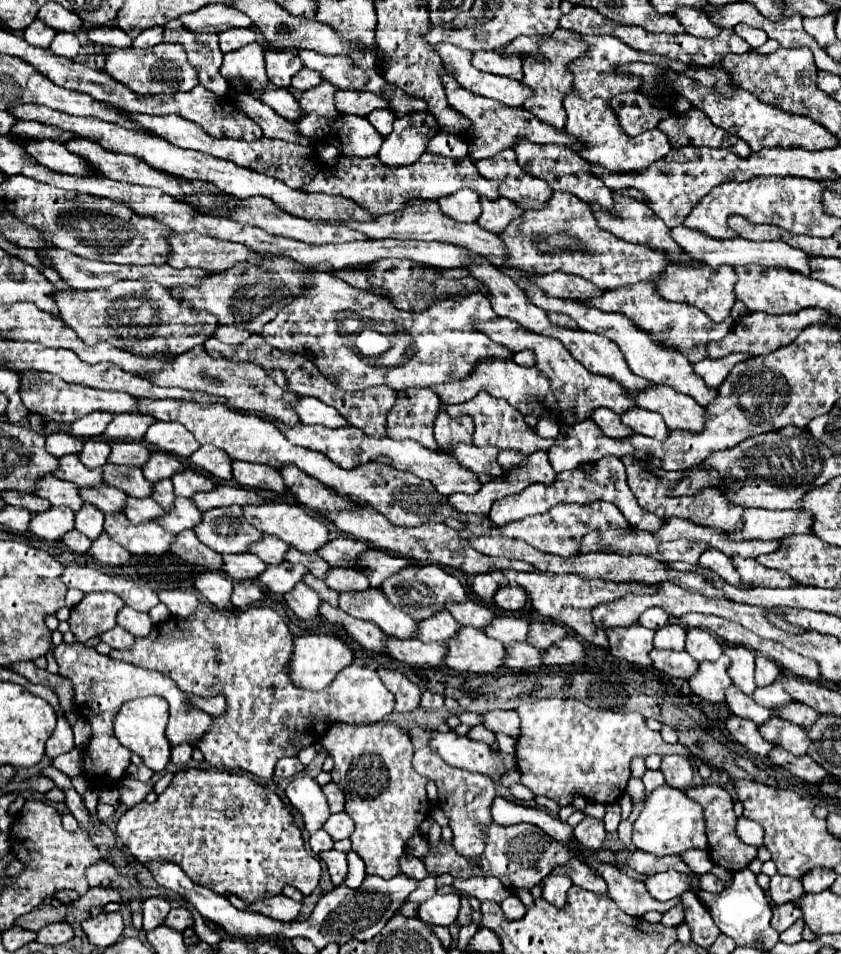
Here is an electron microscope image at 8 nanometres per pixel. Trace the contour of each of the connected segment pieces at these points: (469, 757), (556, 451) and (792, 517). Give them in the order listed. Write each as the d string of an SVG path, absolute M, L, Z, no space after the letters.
M433 730L429 748L451 766L481 772L491 778L499 778L499 774L505 770L501 760L495 758L493 750L487 744L473 742L467 736L457 736L455 732L443 734Z
M583 420L567 426L561 424L557 446L549 448L549 462L555 472L563 472L587 462L597 462L605 456L623 458L625 454L633 454L633 446L605 438L593 420Z
M745 508L743 512L743 526L735 532L725 532L731 540L777 540L781 536L789 536L795 532L807 532L809 530L809 514L801 514L801 510L763 510L763 508Z

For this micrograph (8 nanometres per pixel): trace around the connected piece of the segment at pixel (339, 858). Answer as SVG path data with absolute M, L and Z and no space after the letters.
M325 850L319 854L319 858L327 864L331 882L335 886L341 886L343 880L347 878L347 854L343 854L339 850Z

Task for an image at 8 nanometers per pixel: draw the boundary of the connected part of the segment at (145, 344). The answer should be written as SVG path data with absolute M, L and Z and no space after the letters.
M121 280L101 290L55 288L51 296L59 312L63 312L65 324L69 324L87 346L109 342L137 356L149 356L153 352L183 354L201 346L217 328L213 314L191 310L191 306L175 300L165 286L147 280Z

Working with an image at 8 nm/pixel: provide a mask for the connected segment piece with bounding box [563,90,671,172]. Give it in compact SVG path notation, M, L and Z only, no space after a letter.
M573 90L571 94L567 94L563 98L563 106L567 110L565 132L569 136L573 136L577 140L577 144L581 146L581 150L577 150L577 154L595 166L603 166L603 168L615 170L615 172L643 170L643 168L649 168L659 158L663 158L665 154L669 154L669 150L671 150L669 140L659 130L647 130L635 138L625 134L625 130L621 130L621 124L617 120L617 114L613 112L611 104L603 98L585 100L577 94L577 90Z

